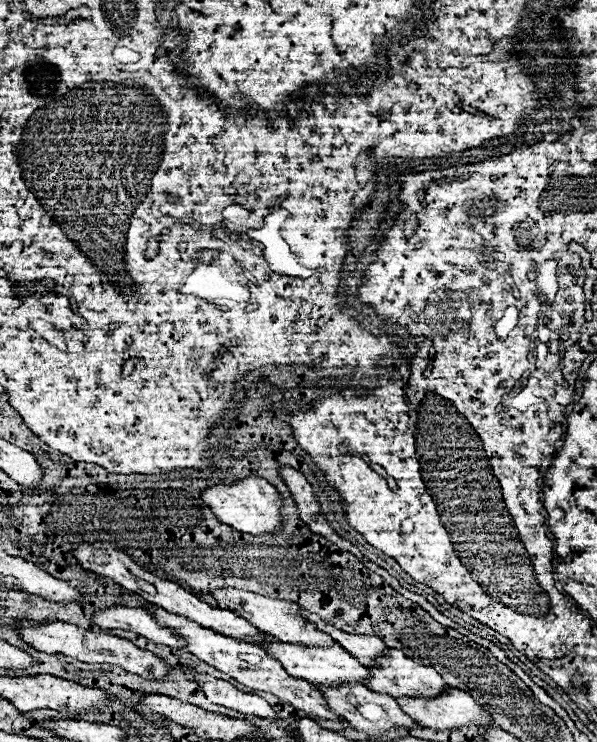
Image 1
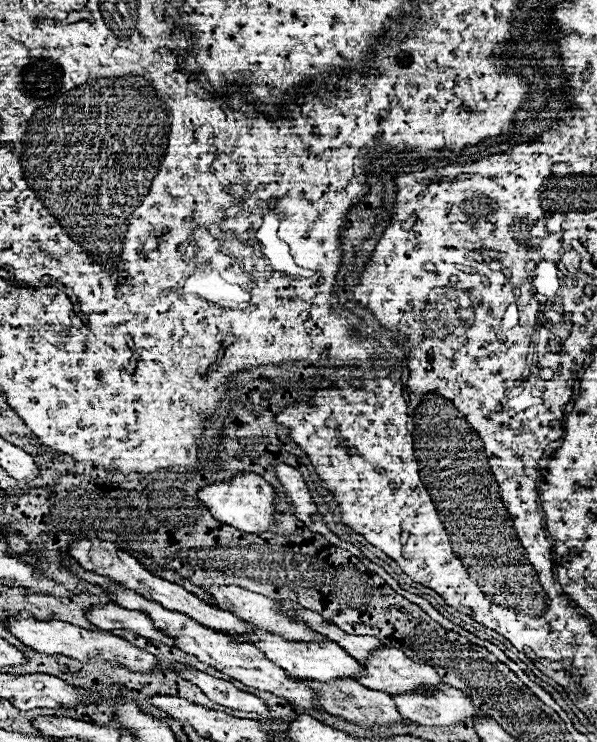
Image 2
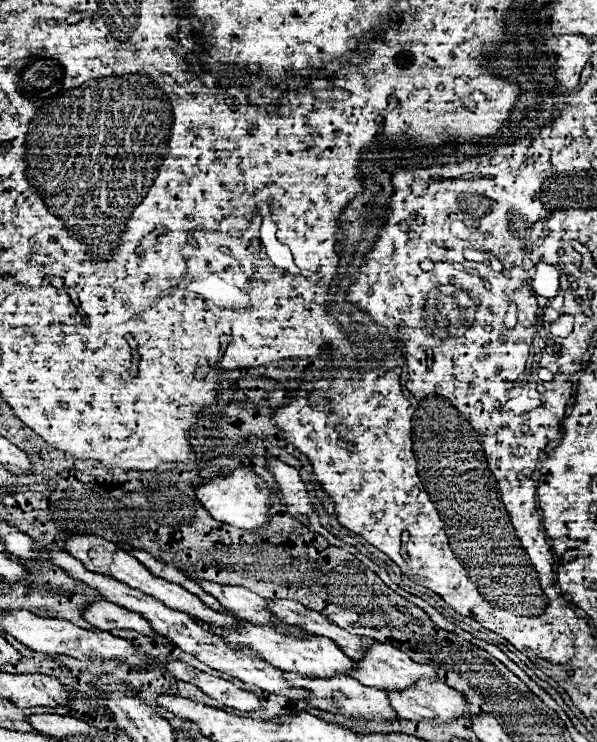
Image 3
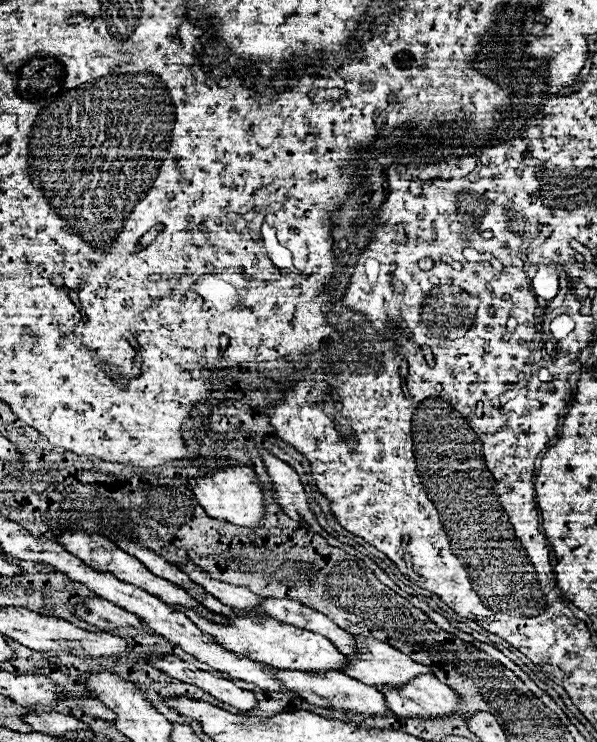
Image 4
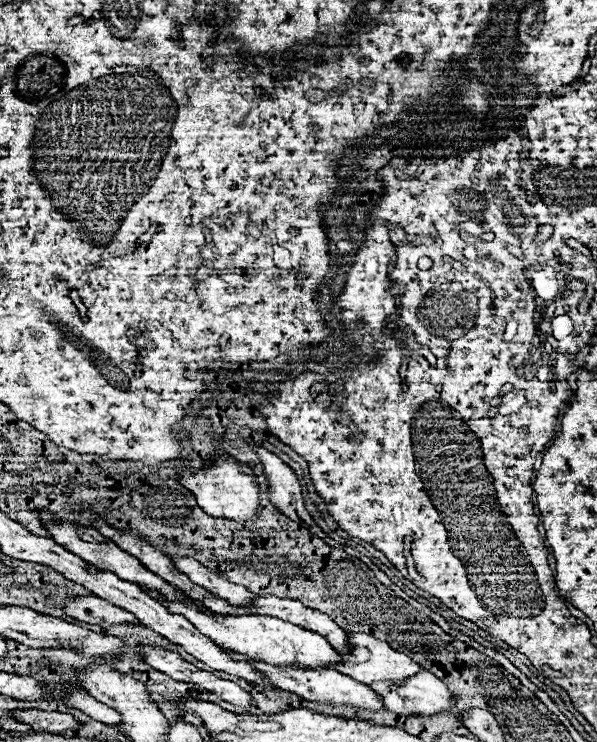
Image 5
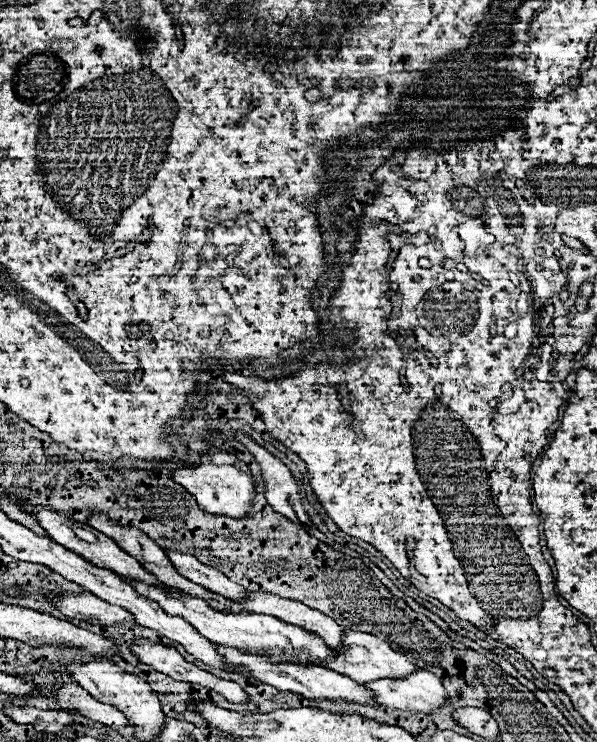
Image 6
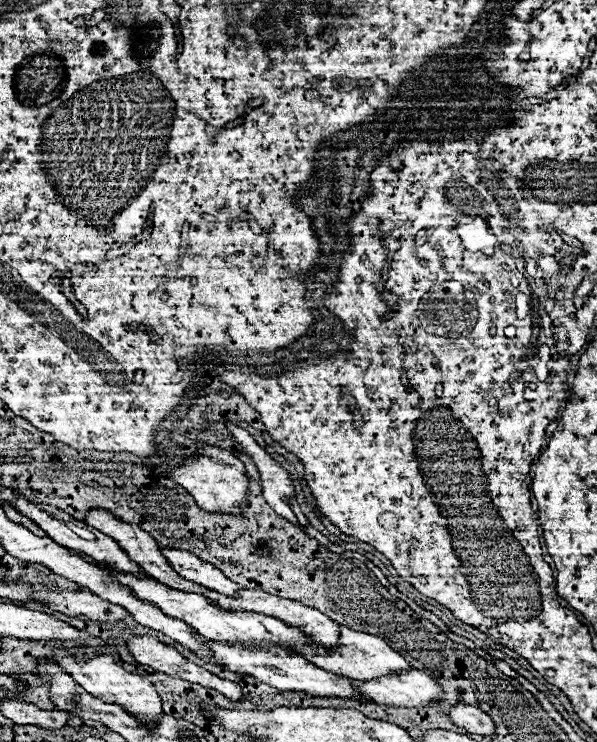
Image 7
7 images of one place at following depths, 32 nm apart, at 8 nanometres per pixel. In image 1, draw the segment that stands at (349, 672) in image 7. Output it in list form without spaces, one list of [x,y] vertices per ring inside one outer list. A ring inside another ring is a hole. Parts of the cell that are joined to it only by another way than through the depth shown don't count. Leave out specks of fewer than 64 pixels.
[[[394,648],[380,658],[378,666],[370,666],[370,670],[372,670],[372,678],[366,682],[366,686],[372,686],[372,690],[380,690],[382,694],[388,694],[392,698],[432,700],[432,698],[442,696],[448,690],[442,676],[434,668],[418,664],[412,658],[404,656],[400,650],[394,650]]]

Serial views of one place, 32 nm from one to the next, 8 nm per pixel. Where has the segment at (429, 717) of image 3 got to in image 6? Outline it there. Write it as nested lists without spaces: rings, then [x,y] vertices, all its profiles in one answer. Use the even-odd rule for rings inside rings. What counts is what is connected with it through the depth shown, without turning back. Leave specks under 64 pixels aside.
[[[418,670],[402,680],[384,678],[366,686],[376,694],[376,700],[382,706],[392,710],[414,710],[428,714],[448,704],[446,688],[442,686],[440,678],[426,670]]]

